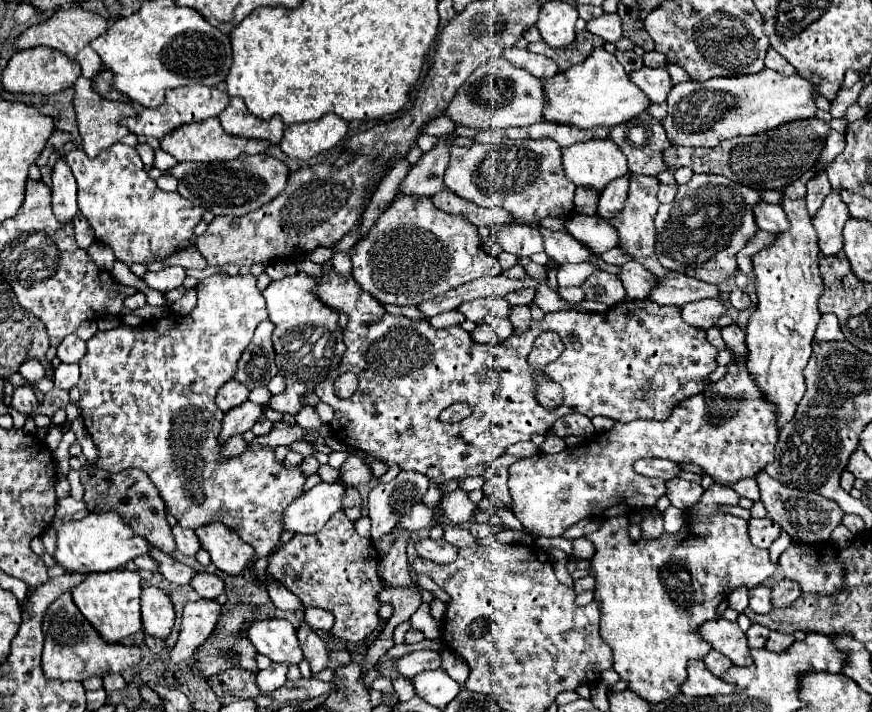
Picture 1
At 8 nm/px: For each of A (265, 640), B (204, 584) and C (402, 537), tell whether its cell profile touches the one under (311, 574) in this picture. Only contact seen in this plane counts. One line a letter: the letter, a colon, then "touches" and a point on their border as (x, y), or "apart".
A: apart
B: apart
C: touches (378, 571)

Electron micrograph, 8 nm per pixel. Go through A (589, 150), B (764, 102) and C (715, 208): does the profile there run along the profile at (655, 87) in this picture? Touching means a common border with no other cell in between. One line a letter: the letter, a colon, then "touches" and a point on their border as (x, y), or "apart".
A: apart
B: touches (668, 94)
C: apart

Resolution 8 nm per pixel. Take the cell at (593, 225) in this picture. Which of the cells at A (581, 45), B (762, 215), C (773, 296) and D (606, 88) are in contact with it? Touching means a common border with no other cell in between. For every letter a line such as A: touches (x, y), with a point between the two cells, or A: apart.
A: apart
B: apart
C: apart
D: apart

